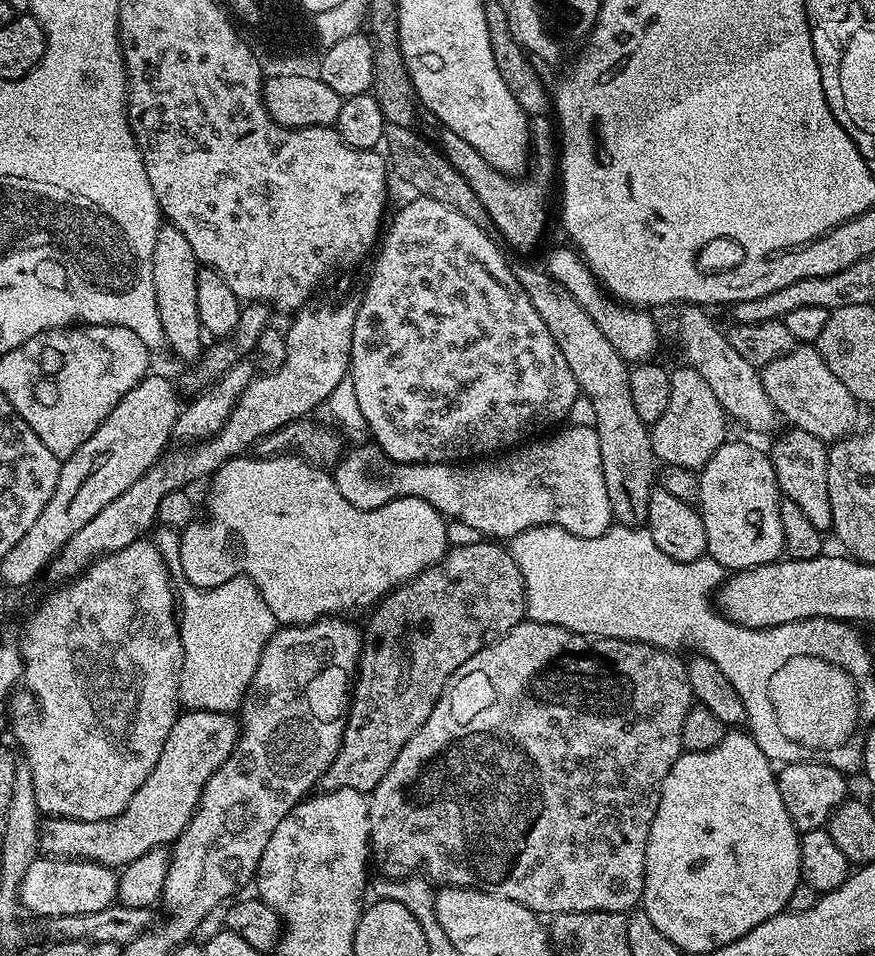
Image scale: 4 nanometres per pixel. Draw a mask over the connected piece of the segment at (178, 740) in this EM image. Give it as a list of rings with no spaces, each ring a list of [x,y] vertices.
[[[185,711],[177,715],[174,726],[170,726],[170,734],[166,738],[166,746],[162,746],[162,754],[158,754],[158,762],[154,762],[154,770],[142,782],[138,794],[130,798],[126,810],[112,820],[99,820],[98,822],[82,822],[70,818],[48,818],[43,821],[40,829],[40,847],[49,857],[63,858],[65,860],[93,860],[96,864],[105,864],[106,867],[119,870],[124,865],[134,862],[134,858],[142,858],[155,848],[163,848],[176,843],[176,839],[186,830],[190,818],[200,807],[202,790],[206,782],[230,758],[240,736],[240,725],[237,717],[230,712],[193,712]]]

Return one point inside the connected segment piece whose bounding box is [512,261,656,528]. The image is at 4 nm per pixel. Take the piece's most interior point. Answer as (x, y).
(625, 442)

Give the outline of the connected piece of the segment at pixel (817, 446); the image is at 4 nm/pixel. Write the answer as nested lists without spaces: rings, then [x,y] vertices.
[[[789,427],[770,447],[772,465],[776,471],[776,484],[783,499],[796,503],[806,519],[822,534],[832,527],[830,490],[826,486],[829,445],[805,430]]]

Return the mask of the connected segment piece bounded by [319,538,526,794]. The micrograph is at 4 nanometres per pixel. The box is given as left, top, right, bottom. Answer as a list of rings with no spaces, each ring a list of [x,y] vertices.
[[[481,538],[473,544],[458,544],[449,547],[448,551],[444,553],[444,557],[437,564],[431,564],[426,570],[419,572],[415,578],[389,592],[379,604],[375,605],[374,611],[371,613],[373,616],[368,620],[368,629],[365,627],[362,632],[360,662],[348,706],[348,725],[344,728],[344,737],[334,762],[326,770],[324,777],[320,779],[319,787],[323,791],[333,792],[343,788],[353,788],[359,792],[371,794],[378,786],[378,782],[382,782],[386,770],[390,770],[394,758],[398,758],[402,746],[406,746],[406,742],[416,733],[418,726],[422,726],[422,722],[426,722],[426,718],[430,718],[430,710],[434,710],[436,700],[442,694],[442,690],[448,679],[454,674],[454,670],[458,670],[458,666],[462,666],[462,662],[474,658],[474,654],[478,654],[478,650],[482,650],[486,645],[499,640],[514,625],[525,619],[526,609],[524,606],[524,579],[522,574],[514,562],[514,558],[508,553],[507,547],[503,543],[491,544],[488,540],[491,539]]]

